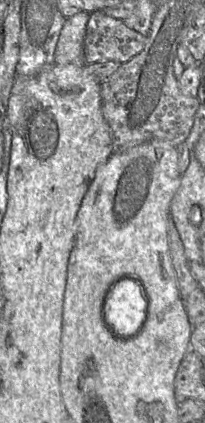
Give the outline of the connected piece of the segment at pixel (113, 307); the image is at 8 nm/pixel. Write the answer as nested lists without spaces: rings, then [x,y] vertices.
[[[134,278],[118,279],[109,289],[103,304],[106,325],[115,334],[135,334],[146,315],[146,294]]]

